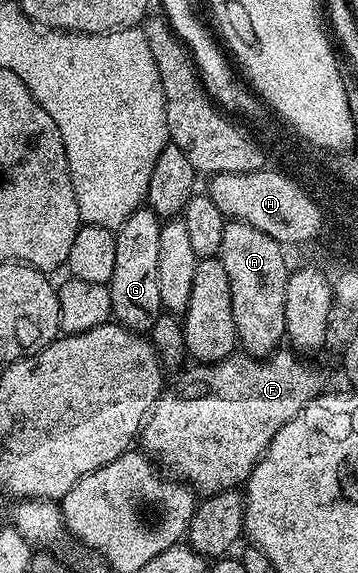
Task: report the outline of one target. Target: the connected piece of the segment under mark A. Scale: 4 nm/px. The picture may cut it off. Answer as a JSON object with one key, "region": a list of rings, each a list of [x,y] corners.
{"region":[[[226,221],[219,255],[227,280],[231,280],[231,312],[235,316],[240,349],[252,358],[266,359],[285,338],[287,280],[291,269],[285,263],[282,243],[246,222]]]}

